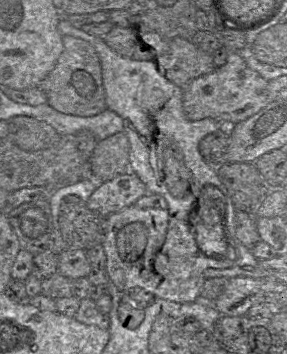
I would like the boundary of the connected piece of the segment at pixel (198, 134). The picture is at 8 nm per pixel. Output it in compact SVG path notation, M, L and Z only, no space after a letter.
M65 16L58 23L58 31L62 36L86 40L97 52L102 69L106 107L123 120L123 132L130 145L129 169L144 183L147 194L163 196L167 201L168 212L181 221L189 221L192 211L196 212L196 217L199 216L203 199L198 198L205 186L213 185L224 195L226 212L225 225L222 227L237 251L236 265L228 269L208 268L204 271L204 278L264 278L259 260L236 238L237 210L218 176L217 167L207 163L199 150L200 141L223 125L211 118L198 121L188 119L183 109L183 89L159 72L156 61L140 61L122 56L112 50L103 38L74 27Z

